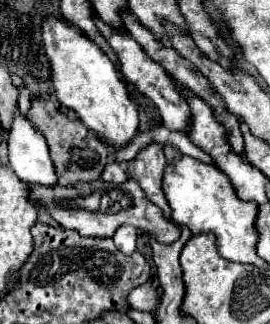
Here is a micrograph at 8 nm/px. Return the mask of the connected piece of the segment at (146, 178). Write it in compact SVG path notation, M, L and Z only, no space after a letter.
M148 145L136 155L136 159L128 161L130 177L142 187L146 197L162 209L164 217L170 219L170 205L166 205L166 197L162 193L164 169L166 169L166 157L162 153L162 145Z

